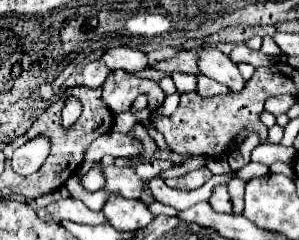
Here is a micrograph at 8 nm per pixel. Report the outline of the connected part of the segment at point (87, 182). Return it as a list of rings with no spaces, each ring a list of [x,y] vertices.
[[[90,169],[88,173],[80,175],[80,183],[82,183],[82,187],[84,187],[86,191],[94,193],[94,191],[98,191],[98,189],[104,185],[104,177],[102,177],[100,169]]]

